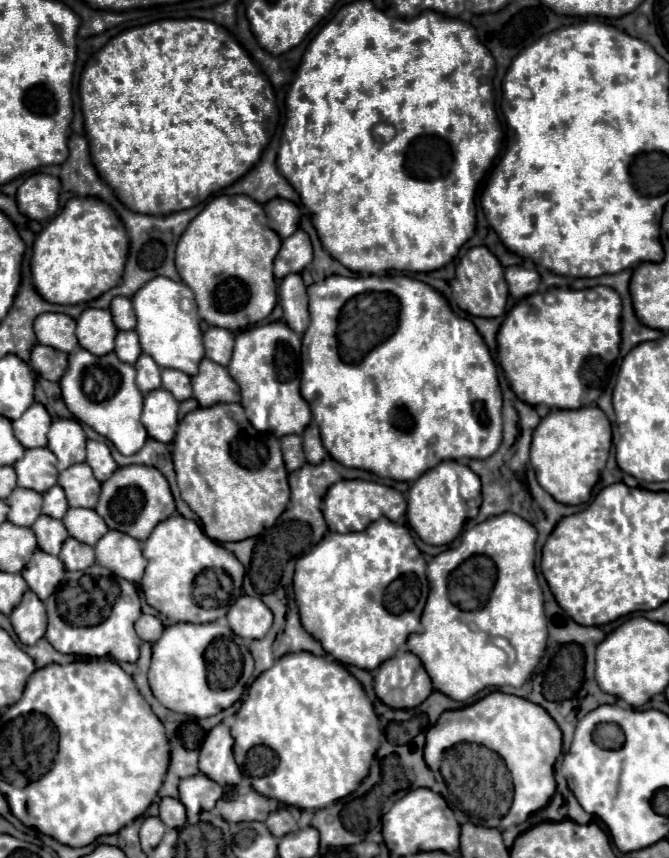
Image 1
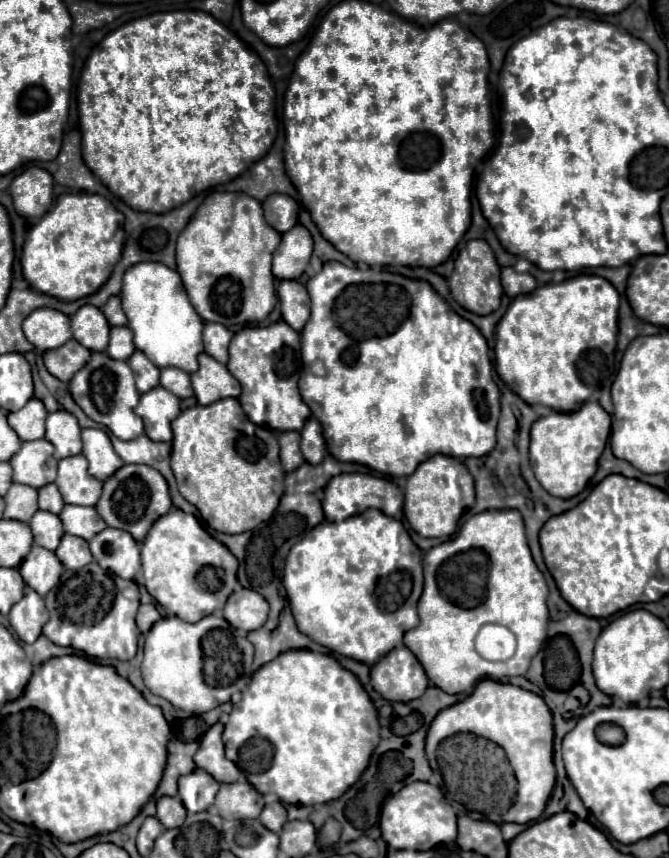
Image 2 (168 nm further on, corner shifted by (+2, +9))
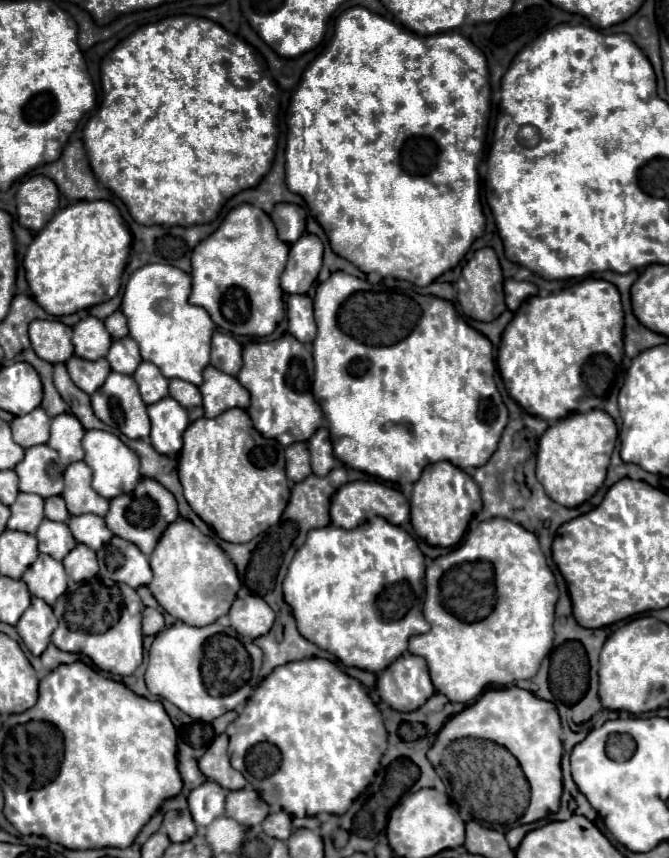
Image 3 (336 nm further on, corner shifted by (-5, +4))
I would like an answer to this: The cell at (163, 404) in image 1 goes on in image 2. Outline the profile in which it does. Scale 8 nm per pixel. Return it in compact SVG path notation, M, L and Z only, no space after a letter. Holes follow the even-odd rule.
M164 387L142 393L136 407L144 421L144 431L154 441L172 441L172 421L180 415L180 399Z

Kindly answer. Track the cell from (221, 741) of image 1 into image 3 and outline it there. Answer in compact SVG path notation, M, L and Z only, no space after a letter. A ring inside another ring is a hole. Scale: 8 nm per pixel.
M227 734L217 736L217 738L211 742L211 746L207 748L207 752L201 756L199 768L201 768L201 772L203 772L209 780L221 784L221 788L225 788L225 790L241 790L241 788L247 784L247 780L241 776L241 772L237 772L237 770L229 764L227 742L229 742Z

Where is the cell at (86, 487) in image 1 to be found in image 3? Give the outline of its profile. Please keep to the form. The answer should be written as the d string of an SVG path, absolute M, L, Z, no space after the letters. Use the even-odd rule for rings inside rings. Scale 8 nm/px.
M73 462L67 466L65 490L61 496L65 498L71 516L85 512L105 516L105 512L109 510L109 500L105 500L91 488L91 468L85 462Z

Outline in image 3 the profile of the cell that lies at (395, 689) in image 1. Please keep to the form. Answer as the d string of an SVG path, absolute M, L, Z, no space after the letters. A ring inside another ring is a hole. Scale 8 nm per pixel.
M405 652L379 674L377 692L393 710L413 712L435 694L435 688L425 660Z

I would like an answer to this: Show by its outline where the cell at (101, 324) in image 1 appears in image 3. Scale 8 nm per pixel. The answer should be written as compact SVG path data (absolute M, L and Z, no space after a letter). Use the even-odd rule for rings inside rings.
M87 316L73 328L73 346L75 354L83 360L99 360L105 358L111 346L111 336L105 330L105 324L95 318Z

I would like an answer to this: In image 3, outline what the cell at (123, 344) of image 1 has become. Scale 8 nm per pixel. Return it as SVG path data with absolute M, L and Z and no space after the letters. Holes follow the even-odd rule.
M129 336L115 340L111 344L107 360L115 372L125 372L131 376L137 370L137 364L141 364L141 354L139 354L137 342Z

